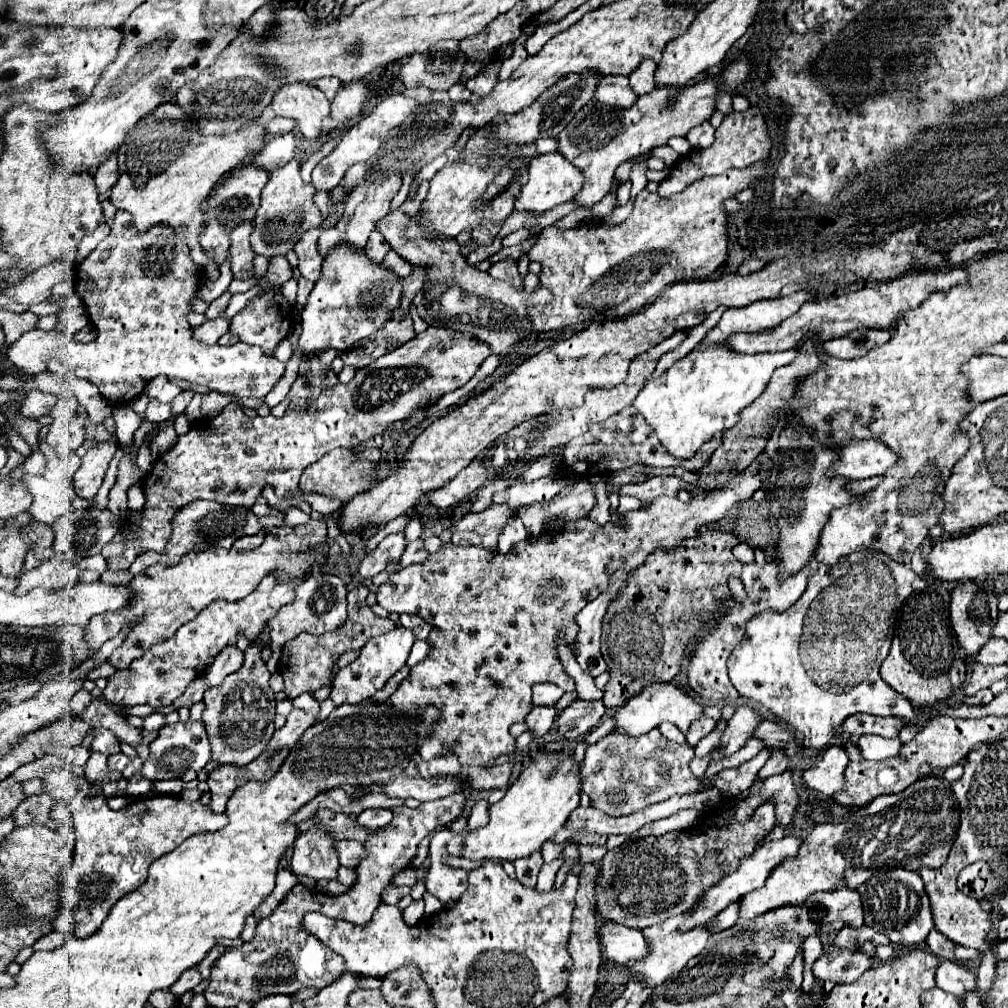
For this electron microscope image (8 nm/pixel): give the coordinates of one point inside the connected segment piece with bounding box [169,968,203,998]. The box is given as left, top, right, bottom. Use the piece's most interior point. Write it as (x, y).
(190, 978)

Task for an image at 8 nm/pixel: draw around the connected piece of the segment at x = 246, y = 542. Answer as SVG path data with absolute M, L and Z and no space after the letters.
M264 530L253 536L242 536L237 538L233 544L233 548L236 550L252 550L259 547L267 534L267 530Z

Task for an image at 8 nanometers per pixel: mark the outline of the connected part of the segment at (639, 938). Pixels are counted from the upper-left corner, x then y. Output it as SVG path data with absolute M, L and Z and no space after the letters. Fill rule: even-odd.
M607 922L597 928L601 956L607 962L615 962L617 966L627 964L629 960L639 960L649 952L649 942L639 930Z

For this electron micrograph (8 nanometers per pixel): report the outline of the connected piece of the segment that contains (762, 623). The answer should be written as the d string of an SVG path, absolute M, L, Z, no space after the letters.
M805 590L801 600L785 612L767 610L753 616L747 622L745 638L733 648L727 660L729 678L741 698L763 704L777 716L779 722L793 728L801 738L805 758L819 756L829 746L831 738L837 736L843 720L857 712L915 720L913 704L881 678L879 668L887 654L877 654L877 662L873 662L869 678L865 678L861 686L853 686L853 690L821 690L821 686L809 678L809 670L805 672L805 666L801 666L801 652L797 650L801 650L801 618L805 618L805 610L809 610L809 602L813 602L813 598L817 598L817 590Z

